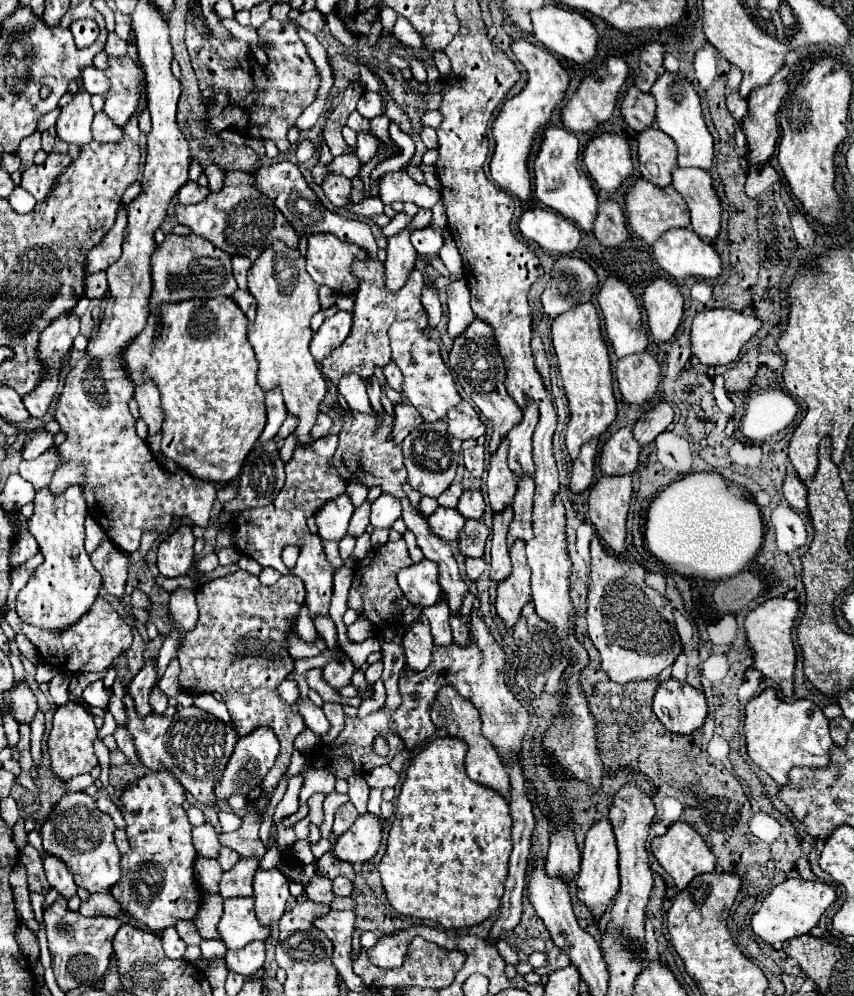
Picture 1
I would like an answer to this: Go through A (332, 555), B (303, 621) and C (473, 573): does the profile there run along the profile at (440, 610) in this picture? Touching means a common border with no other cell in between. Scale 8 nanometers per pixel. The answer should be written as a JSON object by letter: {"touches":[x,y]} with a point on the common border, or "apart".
{"A":"apart","B":"apart","C":"apart"}

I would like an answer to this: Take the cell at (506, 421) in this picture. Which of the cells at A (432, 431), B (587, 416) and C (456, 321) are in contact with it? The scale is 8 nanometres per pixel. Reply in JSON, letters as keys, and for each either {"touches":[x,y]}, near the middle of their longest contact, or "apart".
{"A":"apart","B":"apart","C":{"touches":[466,329]}}

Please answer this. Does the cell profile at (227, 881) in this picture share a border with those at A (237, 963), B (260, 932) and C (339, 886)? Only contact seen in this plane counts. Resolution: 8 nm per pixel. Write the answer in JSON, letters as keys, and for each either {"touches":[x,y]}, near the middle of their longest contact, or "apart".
{"A":"apart","B":{"touches":[238,896]},"C":"apart"}

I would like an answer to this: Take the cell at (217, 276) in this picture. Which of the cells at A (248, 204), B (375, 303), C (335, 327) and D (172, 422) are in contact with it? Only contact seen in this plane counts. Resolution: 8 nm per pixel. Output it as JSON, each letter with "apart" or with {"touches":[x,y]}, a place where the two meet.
{"A":{"touches":[211,243]},"B":"apart","C":"apart","D":{"touches":[193,298]}}

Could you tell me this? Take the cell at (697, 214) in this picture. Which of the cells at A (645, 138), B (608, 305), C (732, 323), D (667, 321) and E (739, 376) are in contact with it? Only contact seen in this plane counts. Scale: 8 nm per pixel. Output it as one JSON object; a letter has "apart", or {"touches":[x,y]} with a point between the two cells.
{"A":{"touches":[671,173]},"B":"apart","C":"apart","D":"apart","E":"apart"}

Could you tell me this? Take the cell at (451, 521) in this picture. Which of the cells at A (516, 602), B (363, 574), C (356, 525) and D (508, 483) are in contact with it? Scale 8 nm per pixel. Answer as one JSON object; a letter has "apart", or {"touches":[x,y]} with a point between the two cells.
{"A":"apart","B":"apart","C":"apart","D":"apart"}

